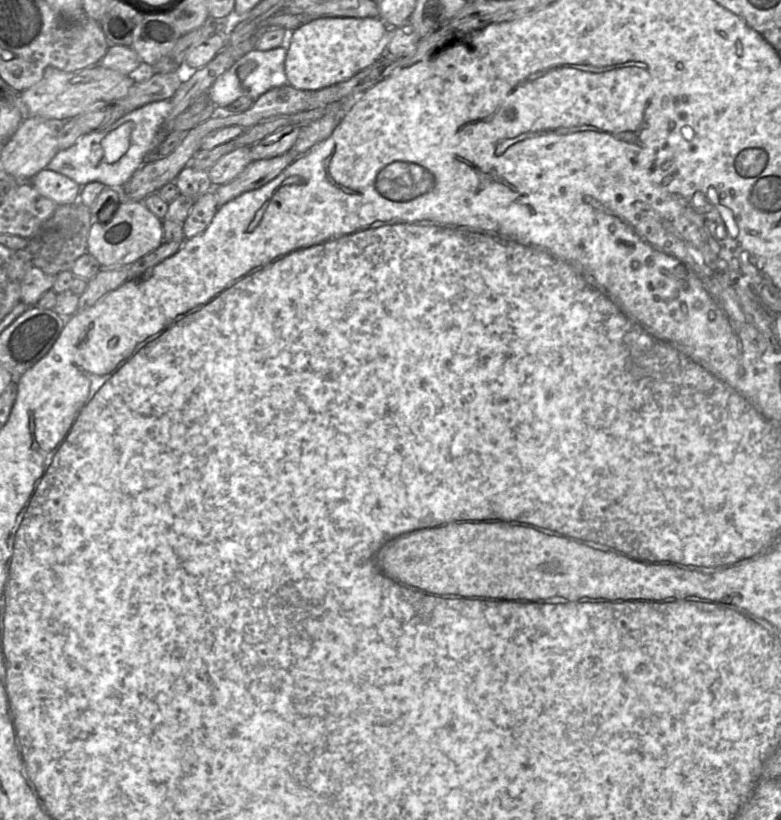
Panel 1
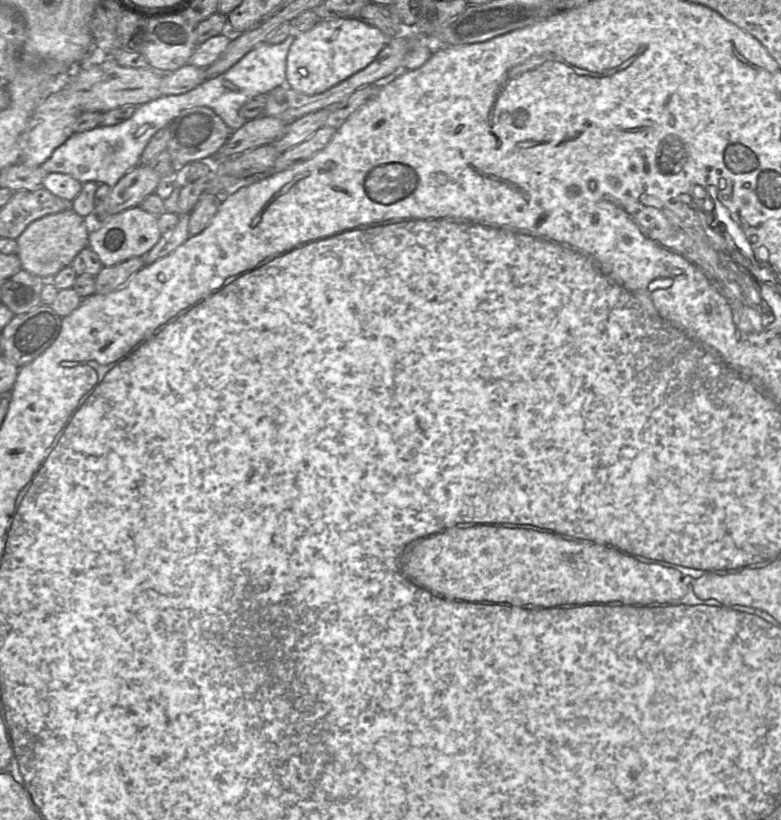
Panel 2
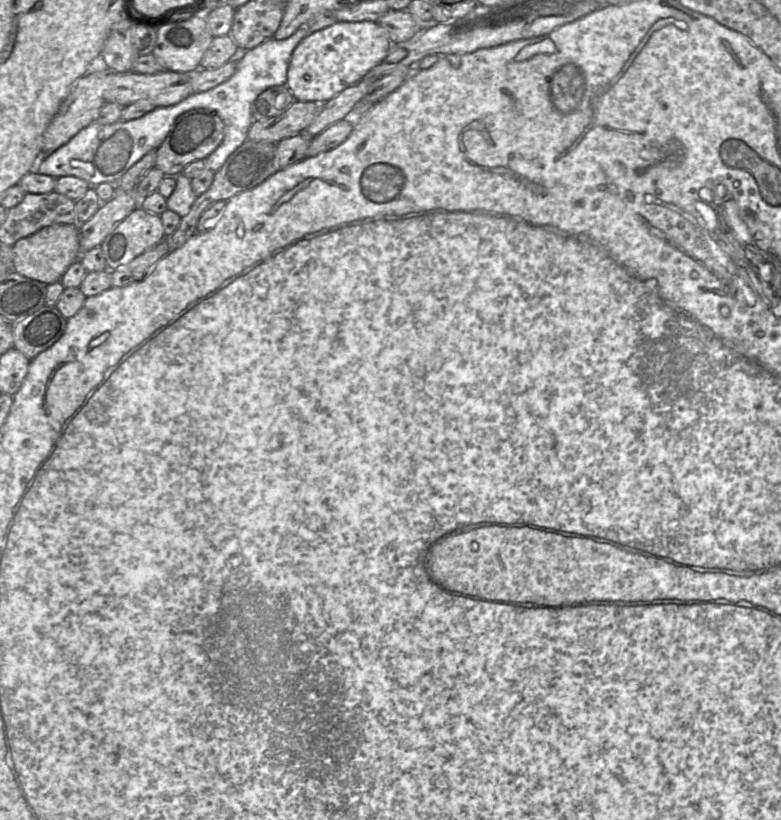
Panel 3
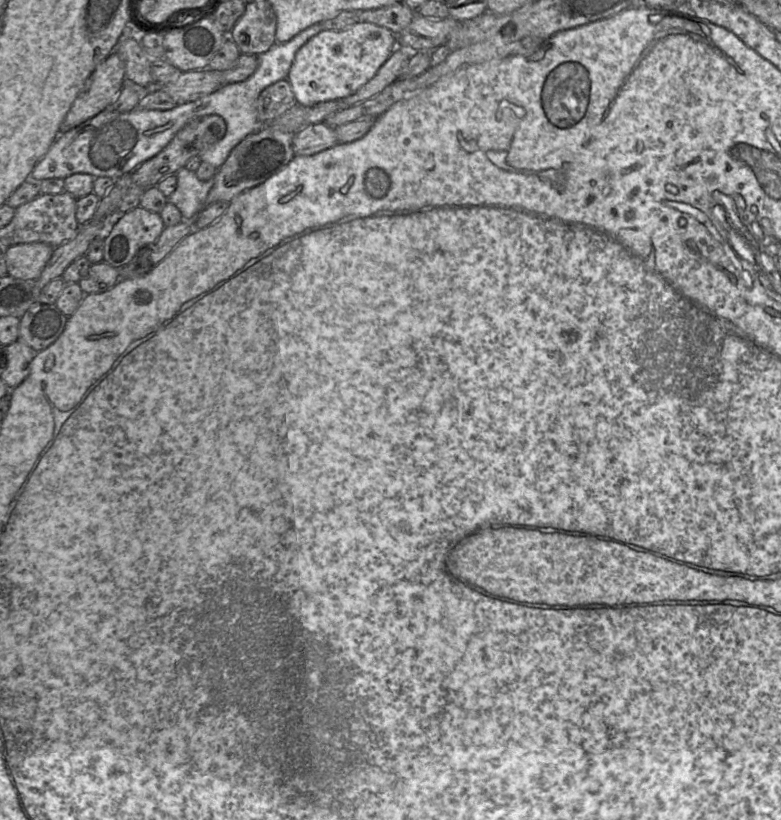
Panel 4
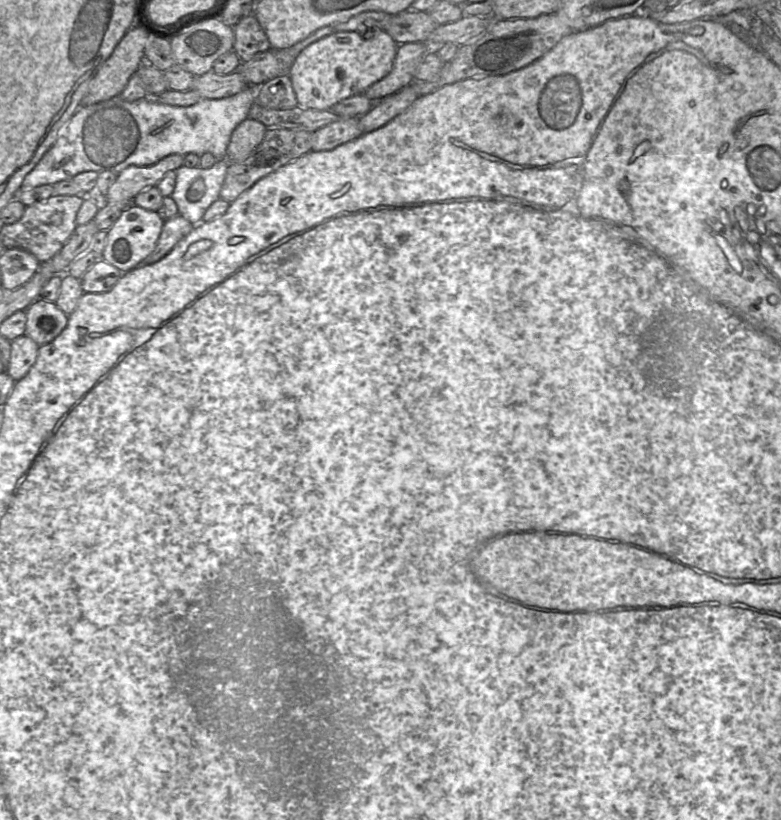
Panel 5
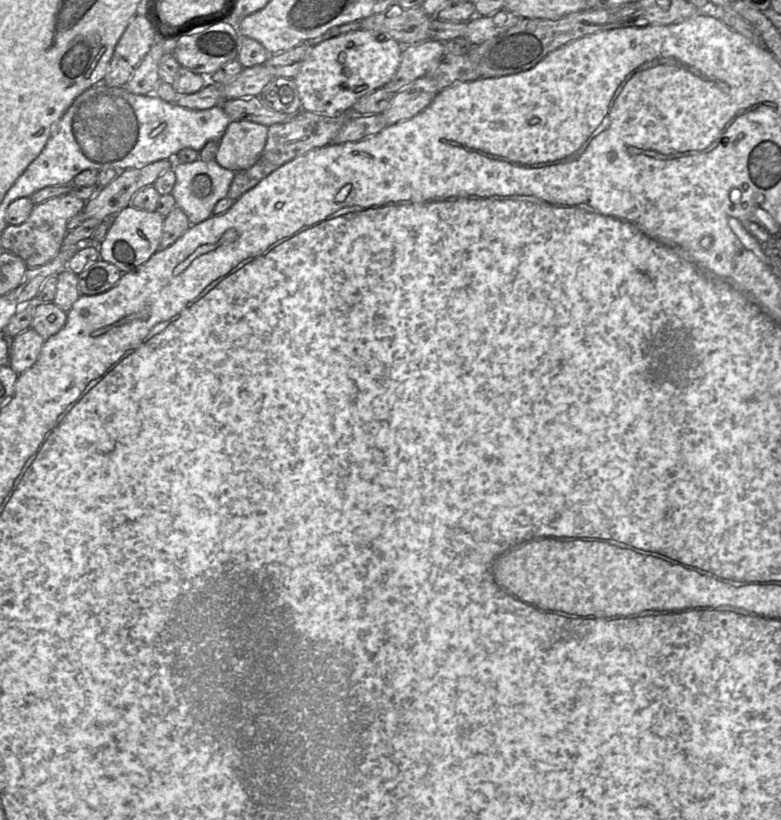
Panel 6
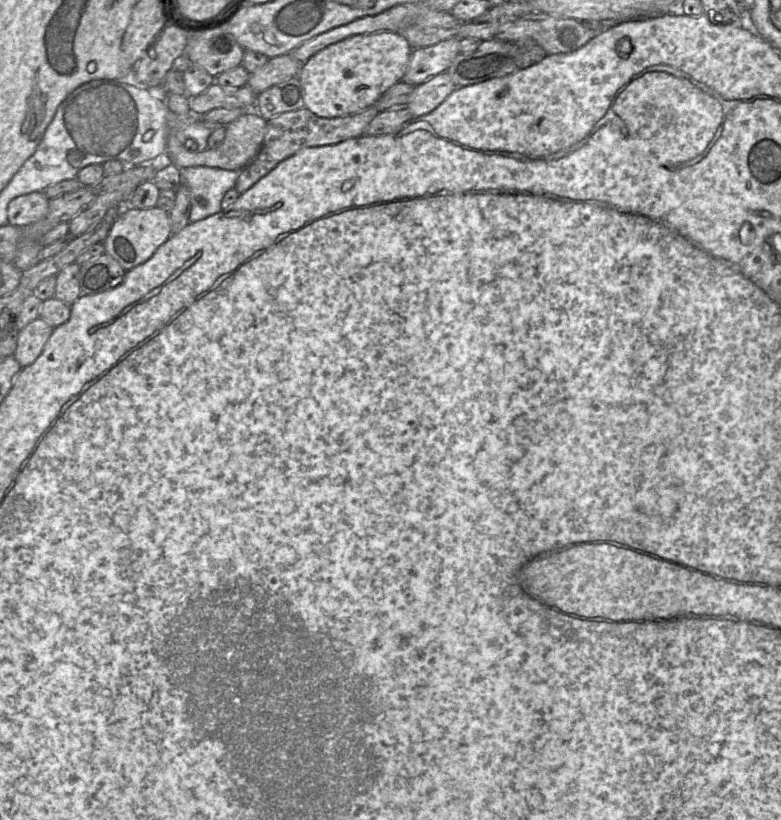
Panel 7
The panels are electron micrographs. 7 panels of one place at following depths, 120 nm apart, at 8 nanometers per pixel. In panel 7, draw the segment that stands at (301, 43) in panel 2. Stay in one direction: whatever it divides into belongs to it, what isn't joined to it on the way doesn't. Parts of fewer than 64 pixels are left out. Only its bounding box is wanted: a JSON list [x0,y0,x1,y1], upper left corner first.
[298,32,412,118]

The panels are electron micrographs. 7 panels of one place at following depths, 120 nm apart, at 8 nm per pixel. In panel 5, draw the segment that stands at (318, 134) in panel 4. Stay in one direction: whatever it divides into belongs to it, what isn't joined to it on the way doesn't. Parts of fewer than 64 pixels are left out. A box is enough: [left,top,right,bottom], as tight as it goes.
[312,117,363,151]

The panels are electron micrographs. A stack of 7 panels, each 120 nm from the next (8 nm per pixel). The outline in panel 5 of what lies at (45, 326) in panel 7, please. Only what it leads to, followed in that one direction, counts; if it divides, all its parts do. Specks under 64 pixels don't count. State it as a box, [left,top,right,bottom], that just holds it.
[6,334,39,381]

